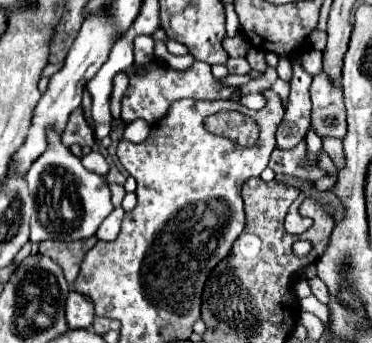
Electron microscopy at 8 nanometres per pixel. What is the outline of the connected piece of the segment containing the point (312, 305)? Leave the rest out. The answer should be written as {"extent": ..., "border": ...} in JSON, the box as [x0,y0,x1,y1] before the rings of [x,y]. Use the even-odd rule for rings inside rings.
{"extent":[299,297,329,325],"border":[[[305,297],[305,299],[301,299],[299,301],[299,305],[301,305],[301,311],[309,311],[309,313],[313,313],[313,315],[319,315],[319,319],[327,325],[329,323],[329,309],[327,309],[327,305],[325,303],[321,303],[317,297]]]}

